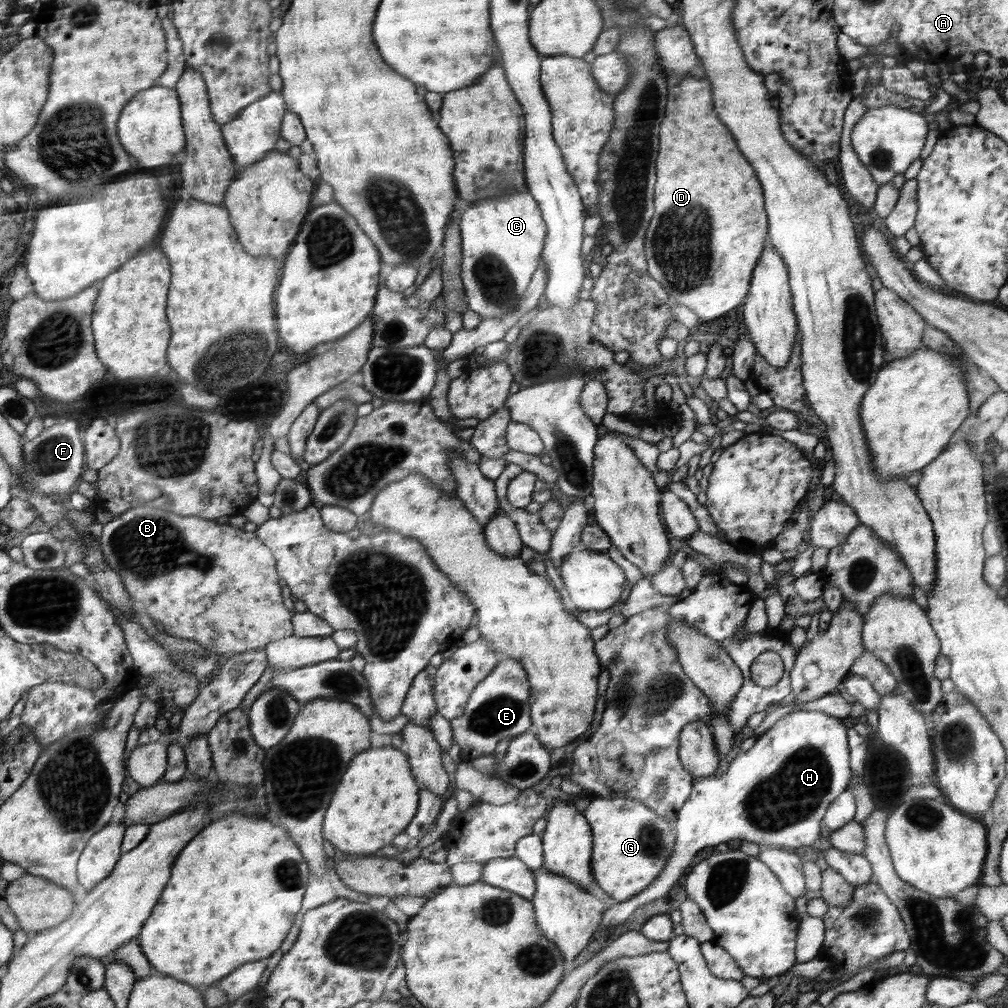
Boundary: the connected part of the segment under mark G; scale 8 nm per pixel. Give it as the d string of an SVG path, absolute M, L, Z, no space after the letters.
M592 797L583 812L592 827L592 871L598 886L617 902L641 893L659 878L676 847L674 826L659 817L645 802L626 797Z

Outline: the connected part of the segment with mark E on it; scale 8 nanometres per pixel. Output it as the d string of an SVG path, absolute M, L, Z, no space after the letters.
M504 659L473 690L464 713L450 721L453 742L461 748L462 763L471 763L478 756L491 754L503 738L514 738L531 725L529 675L523 663Z

